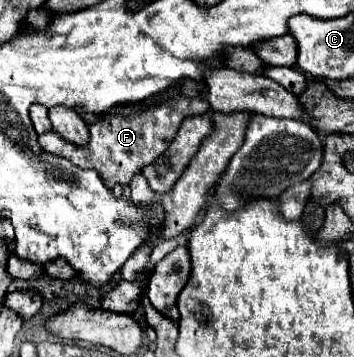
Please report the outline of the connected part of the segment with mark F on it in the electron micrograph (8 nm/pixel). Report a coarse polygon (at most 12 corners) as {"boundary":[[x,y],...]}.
{"boundary":[[202,97],[114,105],[88,125],[86,147],[56,131],[46,153],[98,171],[108,189],[128,187],[154,163]]}

